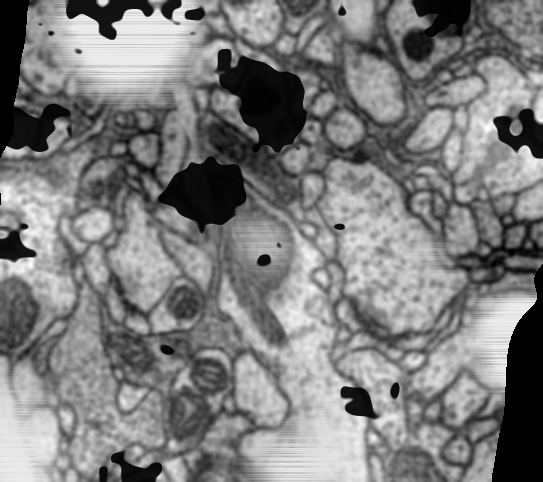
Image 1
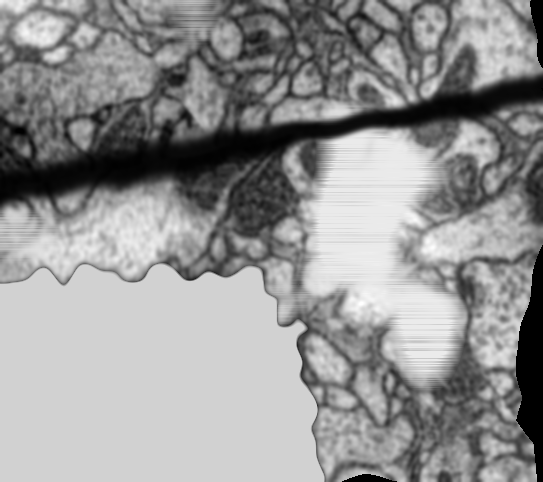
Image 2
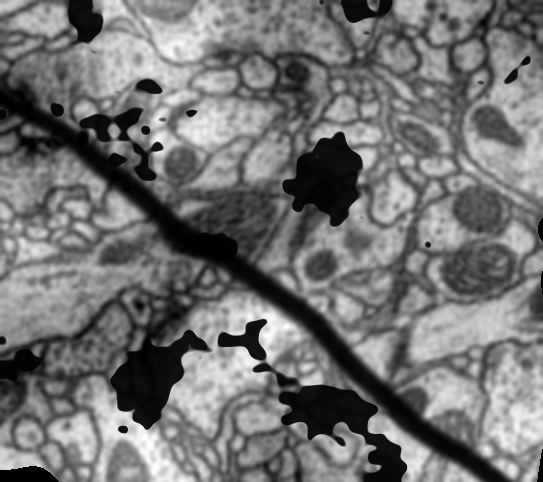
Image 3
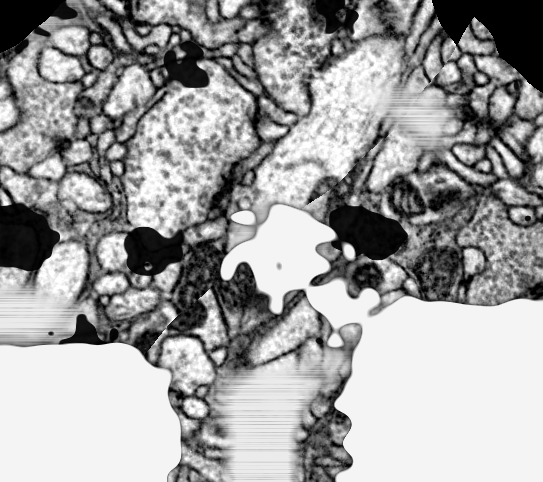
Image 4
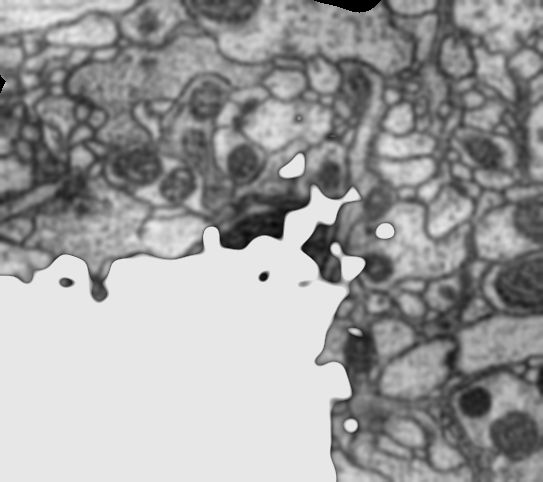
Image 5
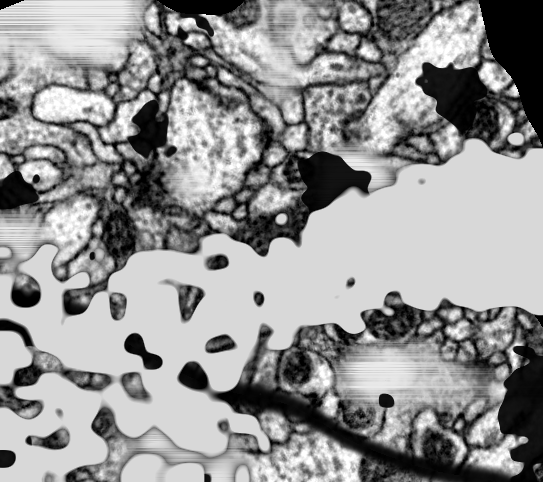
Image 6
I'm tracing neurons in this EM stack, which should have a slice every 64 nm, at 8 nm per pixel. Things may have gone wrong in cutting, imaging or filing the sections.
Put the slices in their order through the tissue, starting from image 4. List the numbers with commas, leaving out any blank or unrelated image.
4, 2, 1, 3, 5, 6

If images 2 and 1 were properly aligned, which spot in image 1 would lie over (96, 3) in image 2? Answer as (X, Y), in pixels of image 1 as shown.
(21, 364)

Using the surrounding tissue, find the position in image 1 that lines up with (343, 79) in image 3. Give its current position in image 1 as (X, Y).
(114, 143)

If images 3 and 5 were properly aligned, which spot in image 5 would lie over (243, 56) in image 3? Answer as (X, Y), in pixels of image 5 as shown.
(307, 54)

